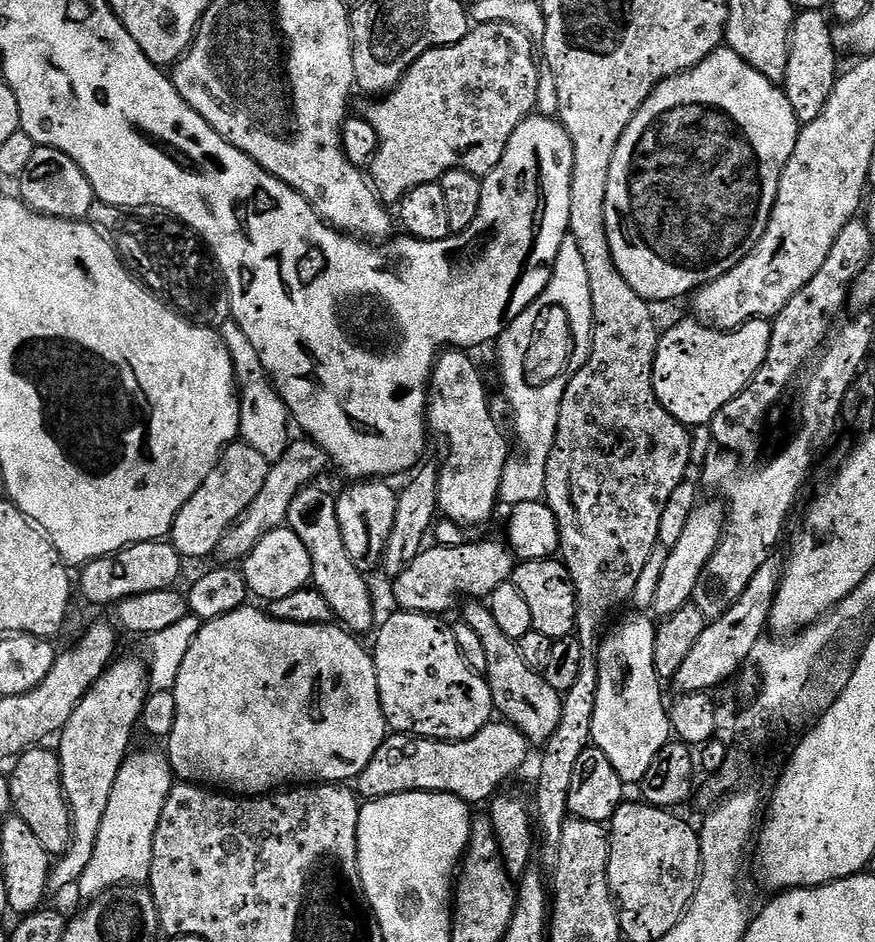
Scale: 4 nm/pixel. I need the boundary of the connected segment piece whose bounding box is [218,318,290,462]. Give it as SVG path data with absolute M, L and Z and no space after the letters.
M228 318L219 325L218 331L226 350L230 350L230 358L236 375L236 387L240 397L240 434L239 439L250 445L262 458L269 462L275 462L284 457L290 443L288 436L288 424L290 428L290 413L282 402L280 395L276 393L272 379L268 377L268 371L262 366L262 358L258 358L258 350L250 346L250 338L242 334L242 330L236 325L236 321Z

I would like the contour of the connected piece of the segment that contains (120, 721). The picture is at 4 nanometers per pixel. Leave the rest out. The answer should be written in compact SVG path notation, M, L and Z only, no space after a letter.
M121 655L109 664L108 669L90 686L90 690L78 702L70 722L59 732L58 755L64 797L72 815L72 837L68 849L52 865L48 879L49 889L68 888L79 885L82 870L90 863L94 855L94 845L98 842L98 830L102 827L102 817L110 803L110 793L114 790L114 781L118 770L122 770L130 755L128 747L132 744L132 735L138 732L137 725L144 709L144 702L150 691L148 665L143 659L131 660Z

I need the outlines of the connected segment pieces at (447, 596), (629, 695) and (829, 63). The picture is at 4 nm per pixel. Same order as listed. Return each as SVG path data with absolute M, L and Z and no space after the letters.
M484 540L481 544L467 542L460 548L439 546L425 547L423 552L402 570L392 581L395 607L406 612L445 614L456 604L459 596L464 598L487 598L500 584L511 581L514 553L507 543Z
M632 616L625 624L614 628L600 641L598 698L594 704L592 744L600 748L606 758L610 758L614 770L618 770L618 778L622 778L625 785L636 786L642 778L646 778L646 770L650 770L654 758L658 758L658 750L662 750L662 746L666 746L673 739L672 717L666 700L664 704L664 692L660 689L662 681L654 666L656 624L644 616Z
M804 10L792 21L792 33L788 39L788 61L782 81L788 104L801 125L809 124L826 106L836 85L838 53L832 41L833 25L820 10Z

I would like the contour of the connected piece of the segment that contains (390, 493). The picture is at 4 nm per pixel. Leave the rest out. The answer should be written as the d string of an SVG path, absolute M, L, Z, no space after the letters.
M380 478L361 480L349 483L348 489L344 493L336 496L336 509L338 510L338 526L342 526L342 542L346 542L346 551L350 553L350 559L354 561L354 566L362 570L365 574L372 574L375 568L381 567L386 542L390 538L390 530L394 530L394 514L396 513L397 489L391 488L391 483Z

